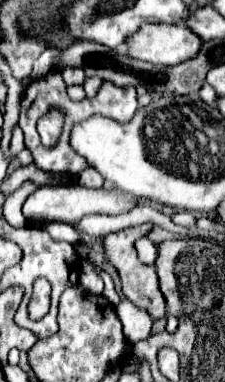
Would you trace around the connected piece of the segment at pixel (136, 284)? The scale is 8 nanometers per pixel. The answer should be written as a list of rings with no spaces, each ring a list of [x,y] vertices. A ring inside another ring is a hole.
[[[146,222],[146,224],[140,224],[140,226],[132,226],[132,228],[124,228],[120,232],[112,232],[106,236],[104,244],[106,244],[106,250],[108,250],[108,260],[112,266],[116,266],[116,270],[120,272],[120,278],[122,278],[122,292],[126,294],[126,298],[138,306],[138,308],[144,308],[148,310],[150,318],[152,320],[160,320],[166,316],[166,302],[162,298],[162,292],[158,290],[158,276],[154,272],[154,266],[142,266],[142,262],[138,262],[138,256],[136,256],[136,250],[134,250],[134,242],[138,238],[142,238],[146,232],[150,232],[152,226]]]

